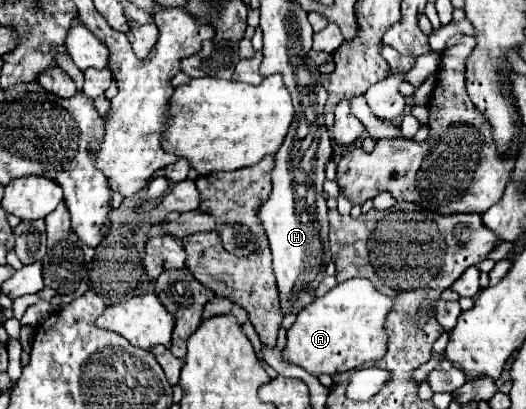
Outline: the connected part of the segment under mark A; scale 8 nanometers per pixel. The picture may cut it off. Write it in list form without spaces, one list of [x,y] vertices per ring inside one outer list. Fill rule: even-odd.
[[[351,278],[337,284],[323,298],[313,300],[297,314],[297,320],[287,330],[283,360],[305,368],[313,376],[333,376],[337,372],[347,372],[355,366],[381,360],[387,352],[383,322],[391,308],[393,300],[379,294],[365,278]]]

